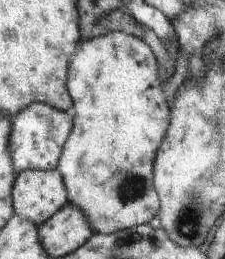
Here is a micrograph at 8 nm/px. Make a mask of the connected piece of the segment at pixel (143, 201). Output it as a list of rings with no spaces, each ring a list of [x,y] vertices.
[[[109,31],[81,40],[70,59],[67,89],[76,114],[57,169],[66,186],[68,204],[82,210],[93,233],[109,235],[138,225],[148,225],[158,214],[160,199],[154,190],[153,166],[170,124],[166,94],[158,80],[159,66],[154,52],[141,38],[120,31]]]

